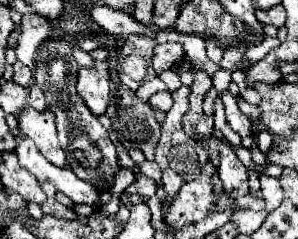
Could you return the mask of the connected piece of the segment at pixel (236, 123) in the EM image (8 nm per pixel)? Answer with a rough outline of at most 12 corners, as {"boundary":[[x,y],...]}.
{"boundary":[[227,89],[225,103],[227,121],[241,137],[251,135],[251,123],[241,113],[237,99]]}

